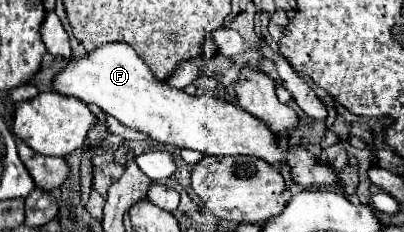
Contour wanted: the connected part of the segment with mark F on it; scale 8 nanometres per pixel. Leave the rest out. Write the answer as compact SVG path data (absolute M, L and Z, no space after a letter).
M110 43L104 45L100 49L96 49L94 53L86 55L86 57L74 57L68 67L64 71L60 71L56 75L54 81L54 89L62 95L68 97L76 97L84 103L96 105L100 107L104 113L114 115L122 125L132 127L136 131L142 131L144 135L148 135L150 139L162 143L162 145L172 145L172 147L180 147L180 149L194 149L200 153L208 153L208 155L252 155L252 157L260 157L268 163L278 163L278 165L288 165L292 181L298 183L302 189L310 189L310 187L332 187L332 183L336 183L336 175L332 173L332 165L322 163L318 157L314 157L306 147L302 145L284 145L278 141L278 135L270 131L270 127L260 121L258 117L250 117L248 111L244 111L240 105L232 105L228 101L222 101L218 97L210 97L210 95L188 95L186 91L174 89L170 85L166 85L166 81L158 81L150 69L144 65L144 61L134 53L134 49L130 49L130 45L126 43Z

